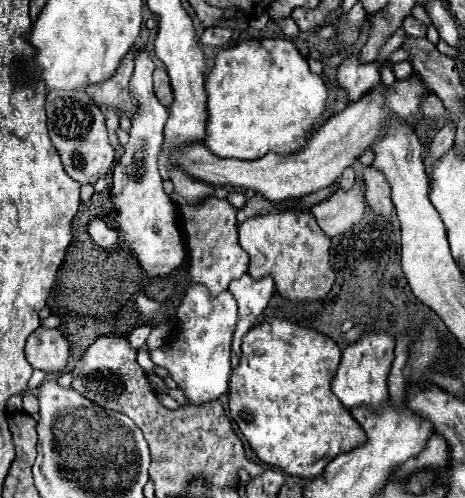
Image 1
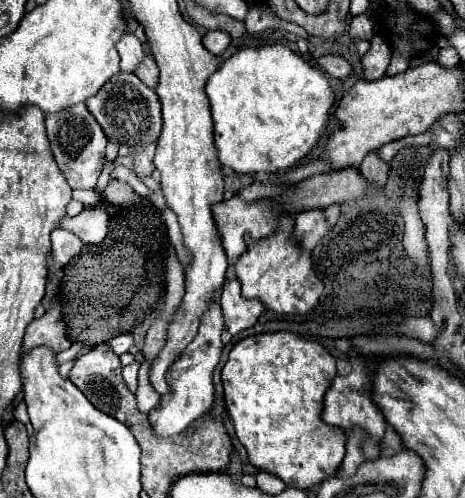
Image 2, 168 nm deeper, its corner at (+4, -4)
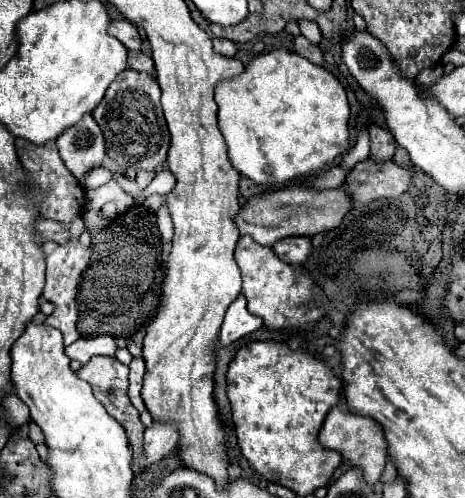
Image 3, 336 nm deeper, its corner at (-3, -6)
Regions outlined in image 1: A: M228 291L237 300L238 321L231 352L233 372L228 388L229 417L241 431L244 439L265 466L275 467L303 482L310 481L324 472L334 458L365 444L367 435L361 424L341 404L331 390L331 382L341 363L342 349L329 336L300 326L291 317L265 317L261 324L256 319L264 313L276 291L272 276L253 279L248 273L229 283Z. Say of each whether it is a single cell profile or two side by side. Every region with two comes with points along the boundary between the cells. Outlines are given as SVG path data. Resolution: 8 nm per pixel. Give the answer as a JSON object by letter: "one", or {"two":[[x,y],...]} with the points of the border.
{"A":{"two":[[254,325],[241,338],[240,358],[235,368]]}}

